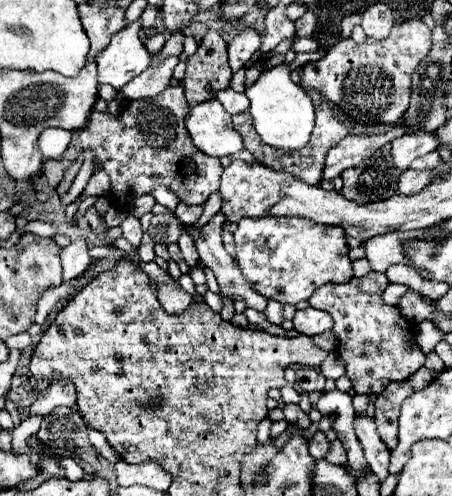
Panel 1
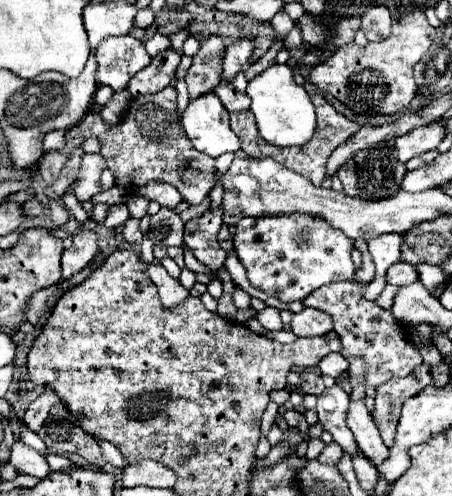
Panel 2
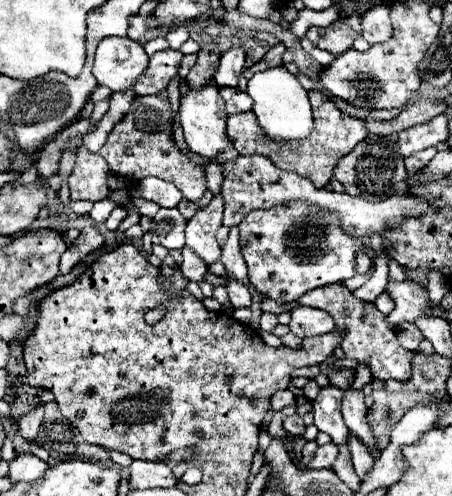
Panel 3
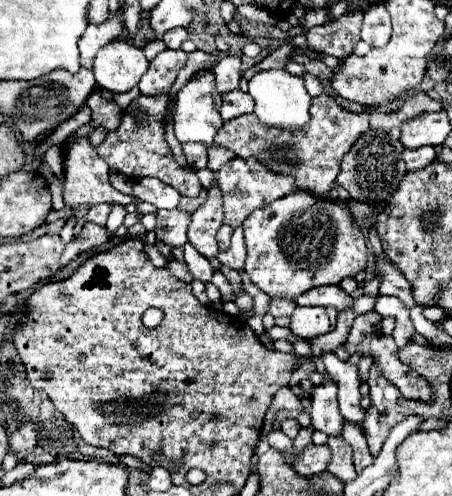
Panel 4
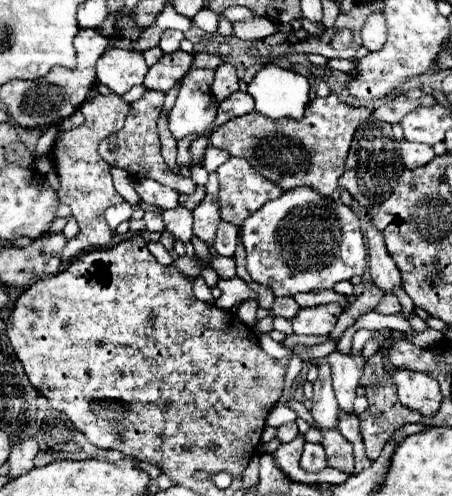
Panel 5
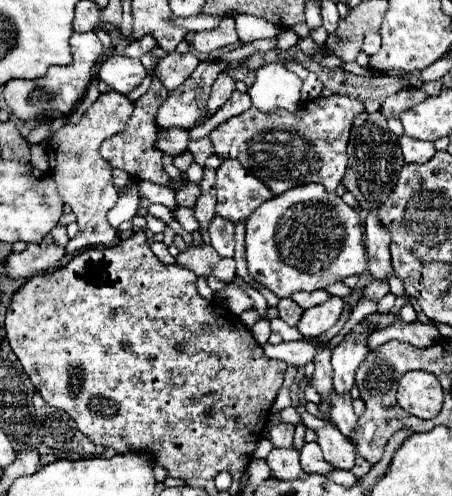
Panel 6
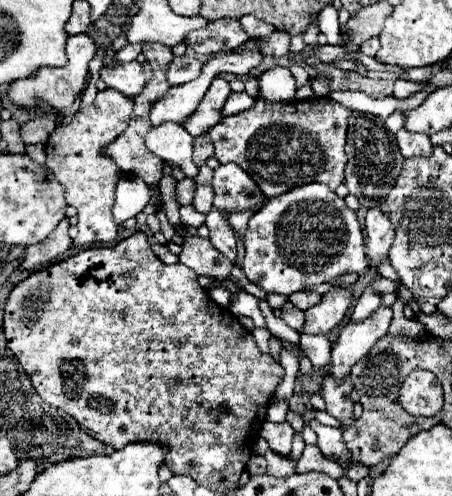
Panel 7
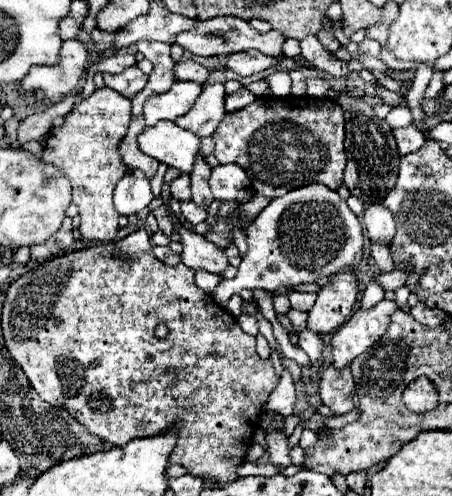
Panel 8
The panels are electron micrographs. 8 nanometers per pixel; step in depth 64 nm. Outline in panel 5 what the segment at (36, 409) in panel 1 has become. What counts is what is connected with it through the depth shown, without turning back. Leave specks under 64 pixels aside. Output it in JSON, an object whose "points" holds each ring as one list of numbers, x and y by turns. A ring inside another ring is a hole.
{"points":[[24,440,24,442,18,442,14,444,12,448,12,454,8,458,8,464,10,464,10,472,8,472,8,478,12,480,14,476,20,476,24,472,30,472,34,468,34,458,38,454,38,444,36,442,30,442,30,440]]}

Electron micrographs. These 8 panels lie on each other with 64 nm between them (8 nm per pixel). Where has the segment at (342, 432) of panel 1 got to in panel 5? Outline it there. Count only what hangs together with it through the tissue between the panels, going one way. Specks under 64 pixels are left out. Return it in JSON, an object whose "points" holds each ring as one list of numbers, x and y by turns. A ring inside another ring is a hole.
{"points":[[326,358,318,360,318,378,314,380,314,398,312,398,312,416,320,428,336,428,338,426,338,404,332,390,332,378]]}

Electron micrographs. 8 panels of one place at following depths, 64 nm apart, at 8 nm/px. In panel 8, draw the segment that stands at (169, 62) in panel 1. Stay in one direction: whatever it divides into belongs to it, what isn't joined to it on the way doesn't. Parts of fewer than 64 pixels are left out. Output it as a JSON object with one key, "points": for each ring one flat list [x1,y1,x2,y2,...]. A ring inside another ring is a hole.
{"points":[[194,60,186,62,176,62,176,80,192,80,192,82,206,82,208,80,208,70,200,66]]}

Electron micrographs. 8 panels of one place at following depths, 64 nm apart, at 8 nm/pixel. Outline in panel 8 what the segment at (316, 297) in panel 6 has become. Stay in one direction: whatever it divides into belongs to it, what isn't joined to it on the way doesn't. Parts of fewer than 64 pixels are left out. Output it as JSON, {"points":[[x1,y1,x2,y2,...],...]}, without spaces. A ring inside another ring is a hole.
{"points":[[290,292,288,294,290,298,290,304,294,310,310,310,314,306,314,300,316,300,316,294,306,294,306,292]]}

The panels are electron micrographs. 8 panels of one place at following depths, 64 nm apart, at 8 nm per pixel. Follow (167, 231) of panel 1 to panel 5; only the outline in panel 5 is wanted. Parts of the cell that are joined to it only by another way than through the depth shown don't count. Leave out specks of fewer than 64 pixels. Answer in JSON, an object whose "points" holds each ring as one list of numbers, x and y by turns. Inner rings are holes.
{"points":[[174,208,174,210,166,210,162,214,166,230,172,232,172,236,176,240,188,242,192,238,192,212,186,208]]}

